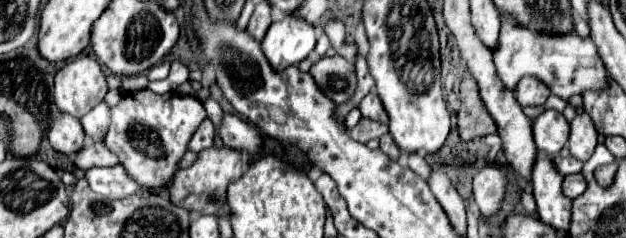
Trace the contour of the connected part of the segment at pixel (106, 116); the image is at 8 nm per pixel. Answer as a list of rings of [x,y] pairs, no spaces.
[[[98,104],[94,106],[86,116],[80,118],[82,128],[86,132],[86,136],[90,136],[94,142],[102,140],[102,134],[106,132],[106,126],[110,124],[110,112],[108,112],[108,104]]]

